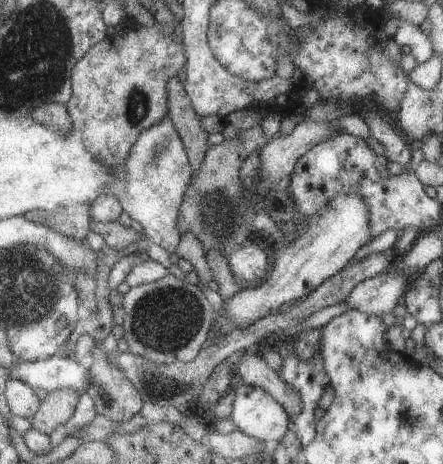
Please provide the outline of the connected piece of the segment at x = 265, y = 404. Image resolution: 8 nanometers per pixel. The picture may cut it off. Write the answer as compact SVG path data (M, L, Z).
M246 384L235 390L232 418L236 428L271 446L285 436L291 421L271 394Z

